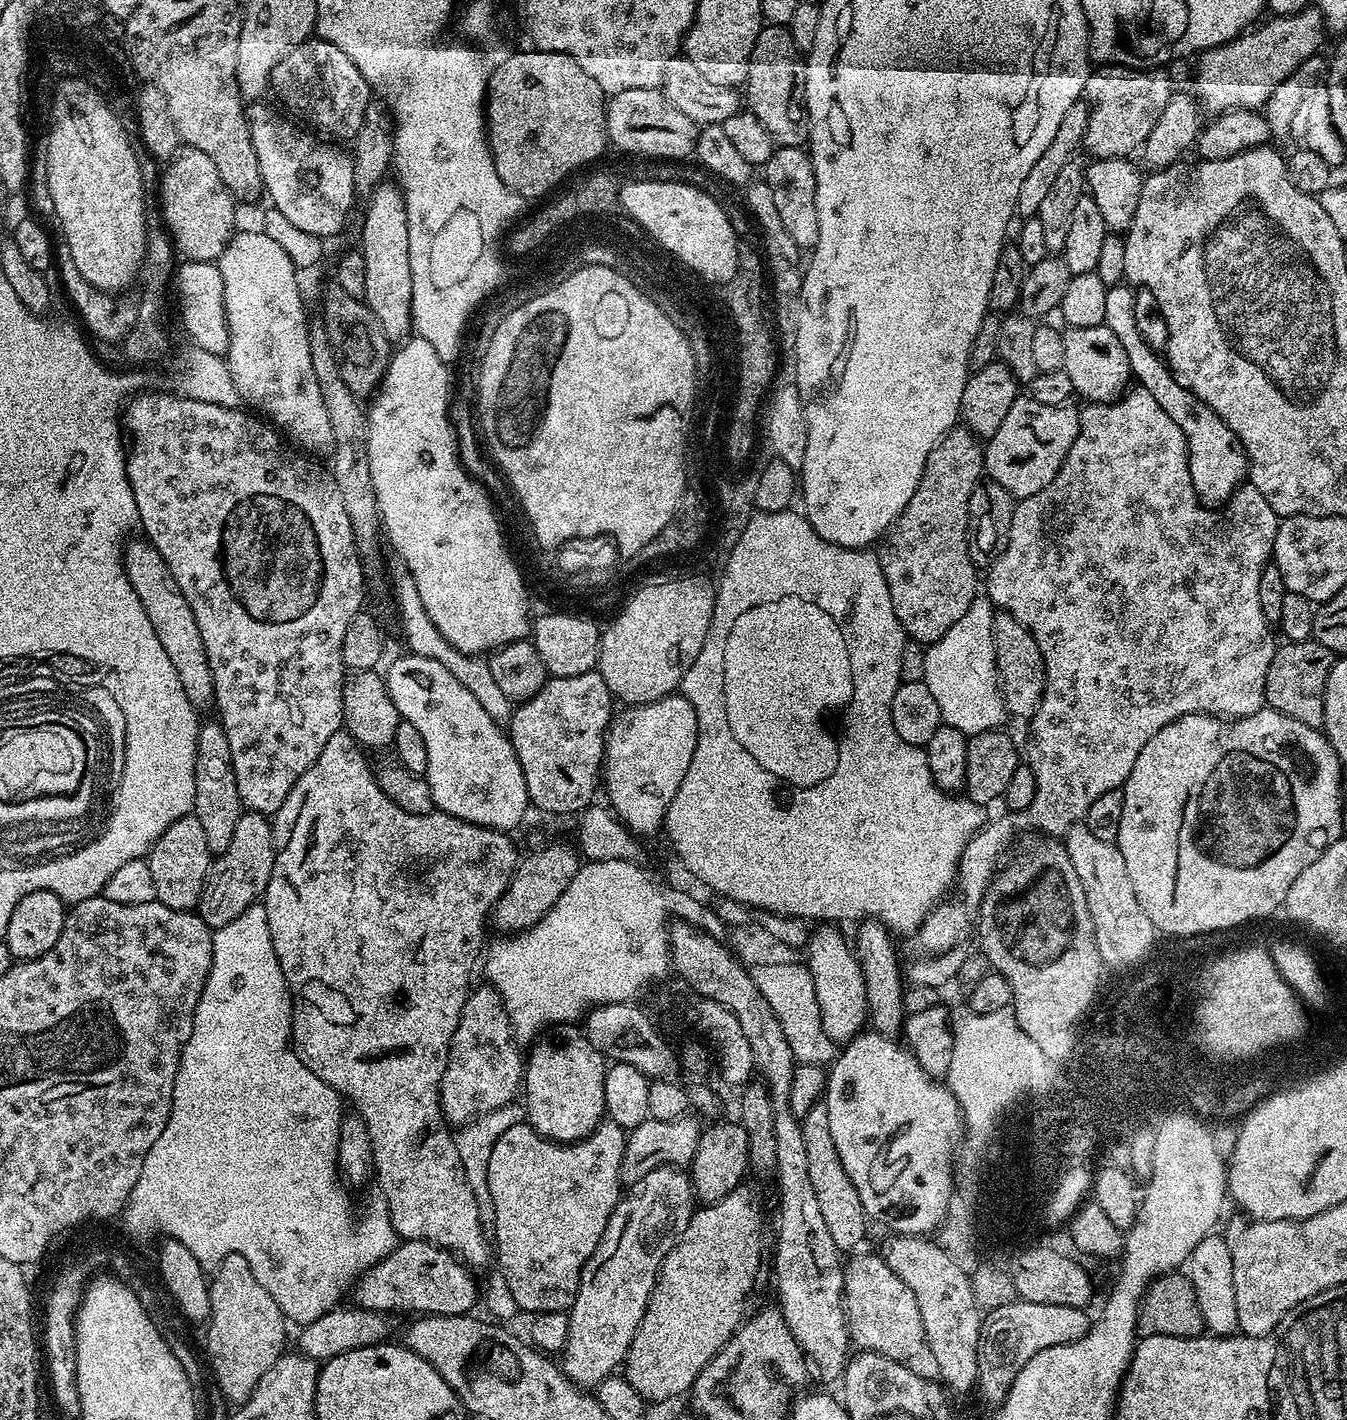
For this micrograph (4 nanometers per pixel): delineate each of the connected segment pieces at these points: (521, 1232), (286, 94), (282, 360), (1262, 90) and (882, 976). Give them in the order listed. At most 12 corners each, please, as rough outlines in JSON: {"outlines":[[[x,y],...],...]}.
{"outlines":[[[625,1129],[491,1151],[494,1260],[568,1312],[622,1197]],[[319,38],[274,66],[270,88],[317,133],[356,137],[372,88]],[[263,230],[218,263],[241,401],[331,457],[296,264]],[[1311,6],[1199,53],[1205,113],[1263,109],[1321,51]],[[868,918],[854,936],[870,1024],[901,1035],[905,981],[893,933]]]}

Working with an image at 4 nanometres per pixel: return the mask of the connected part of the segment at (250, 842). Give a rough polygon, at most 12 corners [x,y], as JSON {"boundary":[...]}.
{"boundary":[[241,811],[213,859],[198,914],[227,928],[263,897],[272,820]]}

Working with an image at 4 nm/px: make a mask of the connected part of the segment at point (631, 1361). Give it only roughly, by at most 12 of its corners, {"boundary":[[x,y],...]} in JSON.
{"boundary":[[697,1207],[622,1363],[685,1395],[745,1323],[764,1212]]}

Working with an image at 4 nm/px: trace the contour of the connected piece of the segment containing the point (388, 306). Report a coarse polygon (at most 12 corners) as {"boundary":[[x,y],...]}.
{"boundary":[[404,193],[367,197],[364,298],[386,338],[414,328]]}

